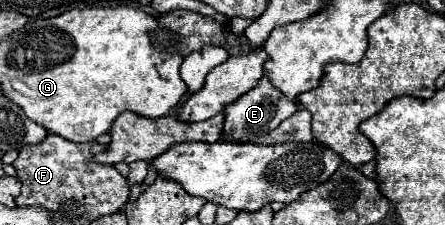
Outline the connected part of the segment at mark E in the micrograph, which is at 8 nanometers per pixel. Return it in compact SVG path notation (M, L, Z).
M263 76L253 90L245 92L235 102L225 106L223 138L231 140L231 142L243 142L243 140L251 140L255 136L265 136L271 130L275 130L285 118L289 118L293 112L297 112L297 104L291 102L287 96L283 96L279 90L273 90L269 84L271 82L267 80L267 76Z

